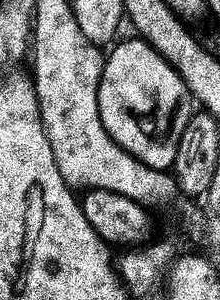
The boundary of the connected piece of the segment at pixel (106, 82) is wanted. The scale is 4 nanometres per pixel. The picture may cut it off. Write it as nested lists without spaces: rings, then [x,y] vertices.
[[[142,38],[134,39],[124,44],[116,43],[106,57],[99,87],[101,122],[113,142],[117,142],[117,146],[124,148],[130,156],[158,172],[171,172],[177,162],[177,150],[181,146],[185,126],[189,126],[193,115],[193,97],[181,74],[177,74],[177,70],[173,70],[173,66],[161,58],[156,48],[146,44]]]

